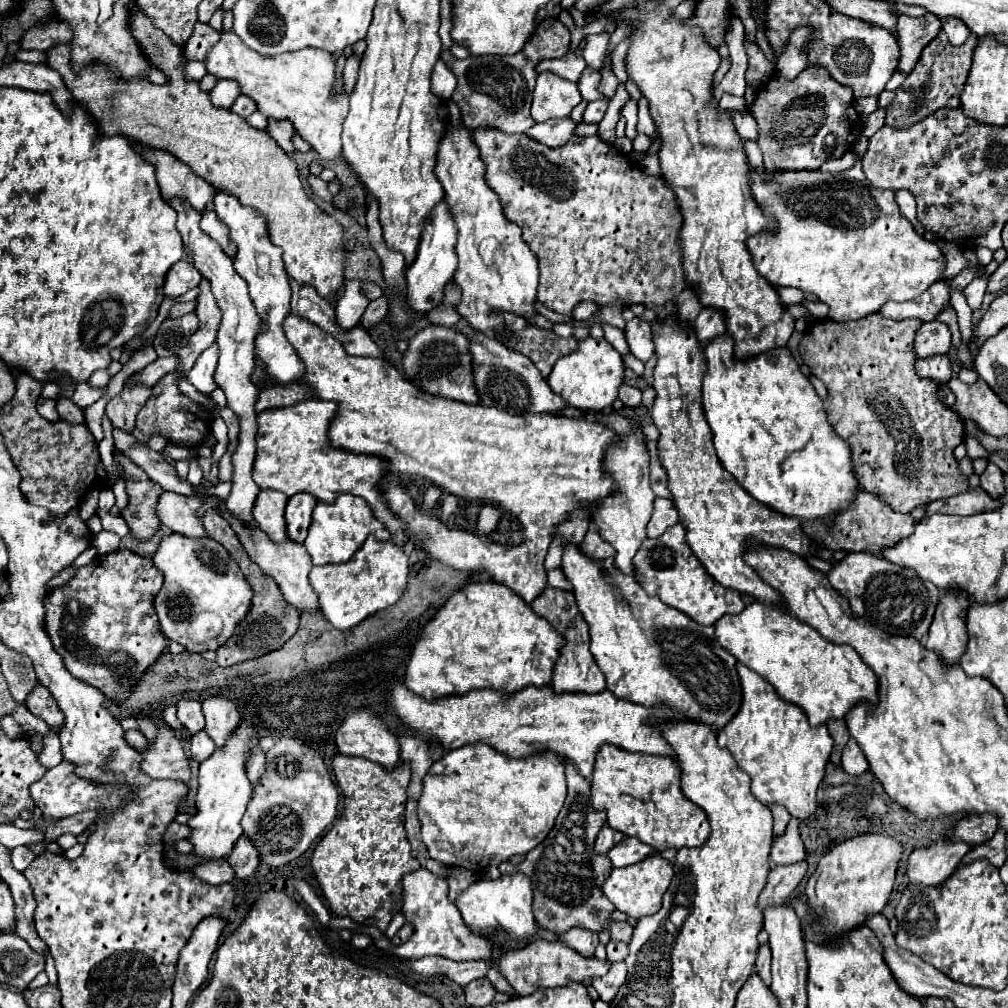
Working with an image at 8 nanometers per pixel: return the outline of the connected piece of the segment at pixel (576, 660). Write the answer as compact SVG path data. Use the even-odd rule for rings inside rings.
M546 588L530 606L538 616L546 618L562 638L566 638L566 646L562 648L560 658L554 666L554 680L552 680L554 692L558 692L558 694L560 692L586 692L586 694L592 694L592 692L606 690L606 680L602 678L602 672L598 670L590 650L588 650L590 648L590 634L588 634L586 620L582 618L582 614L578 610L574 594L566 592L566 590L560 590L560 588ZM550 602L556 602L556 606L550 608Z

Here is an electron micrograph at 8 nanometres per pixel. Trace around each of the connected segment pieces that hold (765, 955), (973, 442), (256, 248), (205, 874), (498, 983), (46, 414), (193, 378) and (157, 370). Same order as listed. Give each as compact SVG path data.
M760 944L758 956L756 956L756 972L758 976L770 984L770 962L772 962L772 954L770 954L770 946L768 944Z
M968 436L968 438L964 440L964 444L966 444L966 452L968 452L968 456L970 456L970 458L978 458L978 456L986 458L986 456L988 456L988 452L980 446L980 442L978 442L976 438Z
M218 192L214 198L214 210L218 218L230 228L230 238L238 246L238 252L234 256L234 268L248 282L250 298L262 320L262 330L256 334L256 340L254 340L254 358L256 362L264 364L264 380L258 386L268 388L276 384L284 386L284 384L300 382L306 372L306 366L298 358L290 342L286 340L284 328L282 328L284 318L290 314L290 282L288 282L288 274L284 272L282 250L278 250L270 242L266 220L262 220L262 216L250 210L248 206L242 206L236 196Z
M218 858L218 860L208 860L200 866L196 866L192 870L196 876L200 876L202 880L210 882L210 884L222 884L222 882L230 882L236 874L234 868L230 866L230 862L226 858Z
M490 970L488 980L492 982L492 986L496 988L496 992L506 992L506 994L514 994L512 986L502 978L502 974L498 974L498 970Z
M38 398L38 412L42 414L42 418L48 418L50 422L58 422L58 414L56 414L56 402L50 398Z
M212 344L210 348L206 348L196 364L192 366L190 374L186 376L186 380L202 394L210 394L214 388L216 388L216 382L214 382L214 368L216 368L216 358L218 358L218 346Z
M170 356L170 358L158 358L152 364L148 364L144 370L138 372L138 380L144 382L146 386L154 386L158 378L162 378L168 372L174 372L180 364L178 356Z

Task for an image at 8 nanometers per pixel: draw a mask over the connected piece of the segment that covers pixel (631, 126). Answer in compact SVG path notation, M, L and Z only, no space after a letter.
M630 98L624 108L622 108L622 116L626 118L626 136L630 140L634 140L636 136L636 122L638 122L638 116L636 116L636 102Z

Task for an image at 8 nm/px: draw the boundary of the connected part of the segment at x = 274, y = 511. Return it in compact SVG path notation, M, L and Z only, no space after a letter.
M260 490L256 504L254 504L254 520L258 528L268 534L268 538L276 544L288 540L286 522L284 522L284 508L288 496L276 490Z

